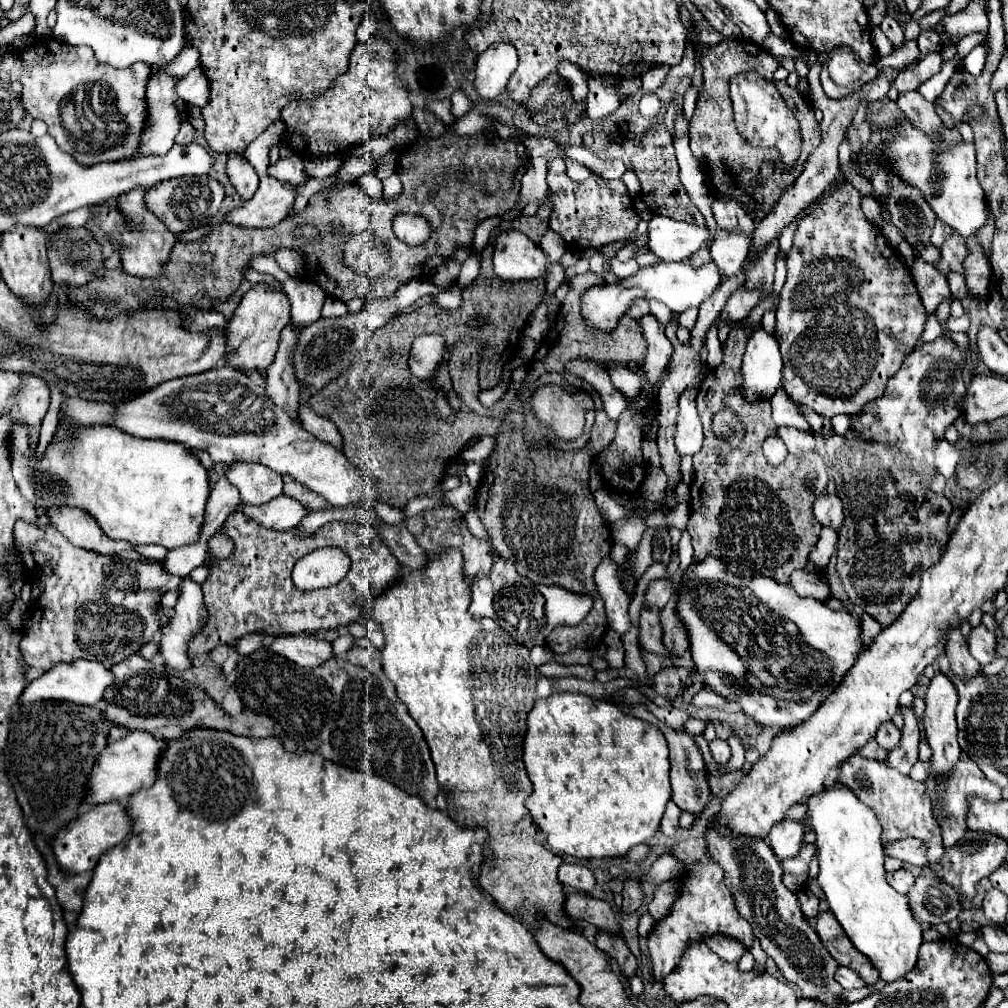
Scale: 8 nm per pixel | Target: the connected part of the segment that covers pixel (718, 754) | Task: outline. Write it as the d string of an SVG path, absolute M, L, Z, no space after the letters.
M715 739L715 741L709 743L709 749L711 749L711 755L713 755L713 759L717 761L717 765L727 765L727 761L729 761L729 757L731 757L731 749L729 749L727 741Z

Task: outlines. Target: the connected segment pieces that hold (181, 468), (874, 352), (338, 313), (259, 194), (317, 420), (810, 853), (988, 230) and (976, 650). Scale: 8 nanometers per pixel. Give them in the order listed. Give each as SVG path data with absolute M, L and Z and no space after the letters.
M109 425L101 427L77 427L71 441L53 441L45 459L35 461L35 453L27 455L27 441L23 435L15 439L13 475L23 491L23 497L33 505L53 507L59 503L71 503L89 511L103 533L115 541L129 541L133 545L163 545L167 551L197 543L205 521L205 503L211 493L207 469L201 465L195 453L187 451L179 443L163 443L163 439L135 439Z
M847 181L841 187L823 193L815 203L811 203L809 213L797 223L795 237L793 237L793 247L791 247L791 251L785 257L785 265L787 265L787 279L785 279L783 289L781 289L781 305L777 309L777 325L775 325L775 335L773 335L777 339L779 349L781 349L781 355L783 355L783 389L787 391L787 395L793 401L799 401L799 403L811 407L813 411L817 411L825 419L831 419L833 415L839 415L839 413L855 415L855 413L859 413L863 409L863 405L867 401L877 399L879 395L883 395L889 377L895 375L895 371L899 371L905 355L909 355L915 349L915 345L917 345L917 341L919 341L919 337L923 333L925 309L923 309L923 303L919 299L919 293L917 293L917 289L913 285L911 273L901 263L899 255L887 243L887 239L881 235L881 231L873 223L869 223L865 219L865 215L861 211L861 195Z
M328 296L323 305L321 316L323 318L341 317L343 315L346 315L347 313L348 310L345 302Z
M267 169L261 171L261 183L255 195L235 209L231 209L223 221L241 227L275 227L283 221L295 203L295 187L273 179L267 175Z
M299 407L299 415L301 415L301 421L309 433L313 433L319 441L329 443L337 451L341 451L341 433L329 419L319 417L313 411L307 411L307 407Z
M803 845L799 855L793 859L785 859L783 861L783 883L791 889L791 891L799 891L807 877L809 877L809 861L815 857L817 849L815 845Z
M989 215L989 219L987 219L987 227L983 227L983 231L979 231L979 243L981 243L983 251L987 251L987 255L991 253L991 251L989 251L991 235L993 235L993 223L991 223L991 215Z
M983 623L979 627L975 627L969 635L967 635L967 645L971 655L981 663L991 663L995 659L995 633L989 631Z

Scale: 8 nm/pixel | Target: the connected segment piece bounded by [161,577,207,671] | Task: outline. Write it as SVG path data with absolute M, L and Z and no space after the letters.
M191 577L183 579L179 589L179 601L175 605L175 615L161 631L161 653L165 663L175 671L185 671L191 667L189 659L189 639L195 637L207 621L207 609L203 605L201 585Z

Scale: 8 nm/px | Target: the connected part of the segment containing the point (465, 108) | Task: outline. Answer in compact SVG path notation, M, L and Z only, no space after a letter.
M461 90L455 91L450 100L452 102L452 114L458 120L472 108L472 102L467 98Z

